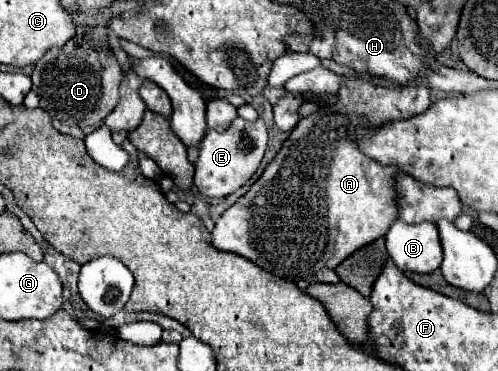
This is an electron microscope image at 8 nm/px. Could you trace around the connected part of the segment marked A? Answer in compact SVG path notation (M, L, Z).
M350 78L346 84L342 84L338 102L334 106L324 106L322 110L316 110L296 124L276 158L266 166L264 174L234 206L230 206L218 218L212 230L212 244L218 250L236 252L252 260L260 268L294 282L298 282L300 278L312 280L320 268L336 268L352 252L382 238L398 218L394 174L400 174L400 170L396 166L378 164L358 148L356 120L364 118L368 120L370 128L376 128L388 122L422 114L428 106L430 90L424 84L408 84L402 90L388 90L372 86L358 78Z

